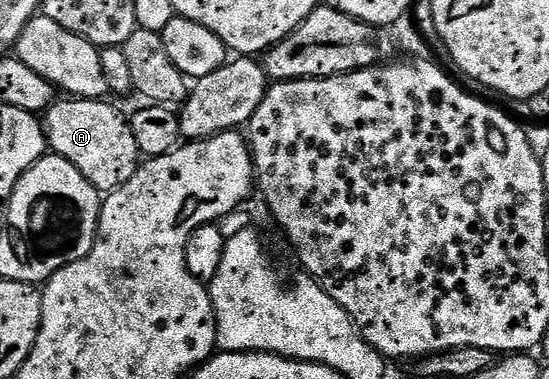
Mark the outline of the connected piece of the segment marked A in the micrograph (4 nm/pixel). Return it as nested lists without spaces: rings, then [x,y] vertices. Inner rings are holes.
[[[63,99],[56,100],[45,113],[45,132],[50,152],[56,157],[69,159],[89,183],[100,191],[119,189],[139,169],[141,154],[137,147],[137,139],[133,139],[133,131],[126,116],[122,117],[117,110],[103,99]]]

